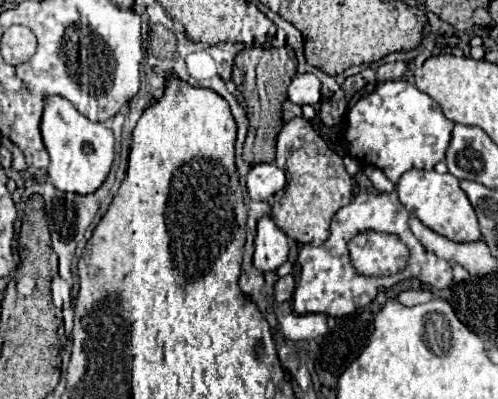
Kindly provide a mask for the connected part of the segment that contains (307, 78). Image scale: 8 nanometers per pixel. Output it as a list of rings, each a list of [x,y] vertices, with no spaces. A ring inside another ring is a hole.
[[[299,74],[289,84],[289,100],[293,104],[305,106],[305,104],[317,104],[321,98],[321,82],[313,74]]]

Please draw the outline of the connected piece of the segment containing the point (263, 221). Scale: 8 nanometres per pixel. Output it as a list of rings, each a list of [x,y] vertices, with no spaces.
[[[263,216],[257,222],[253,266],[261,272],[275,272],[289,254],[287,234],[273,222],[271,216]]]

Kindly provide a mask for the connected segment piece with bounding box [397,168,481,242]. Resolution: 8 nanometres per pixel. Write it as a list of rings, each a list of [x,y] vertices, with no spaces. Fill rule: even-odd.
[[[407,170],[397,182],[397,194],[403,206],[411,214],[439,214],[439,234],[453,242],[475,242],[481,238],[475,210],[461,190],[459,180],[453,174],[439,174],[435,170]]]

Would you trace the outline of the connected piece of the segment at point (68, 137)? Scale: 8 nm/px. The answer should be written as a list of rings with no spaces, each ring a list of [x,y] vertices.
[[[53,96],[45,104],[41,134],[49,152],[47,179],[57,190],[73,194],[93,194],[107,180],[115,158],[113,132],[101,122],[91,122],[81,116],[69,100]]]

